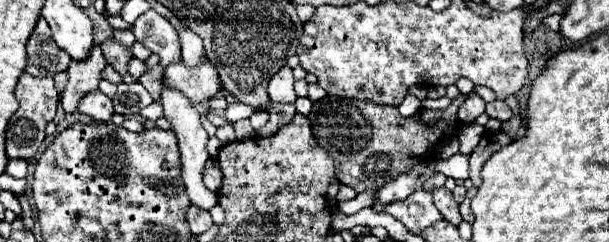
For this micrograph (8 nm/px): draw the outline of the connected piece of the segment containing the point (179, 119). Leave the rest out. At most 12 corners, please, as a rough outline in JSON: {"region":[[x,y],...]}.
{"region":[[162,89],[164,117],[178,137],[188,197],[212,209],[218,195],[202,183],[208,133],[188,97]]}

